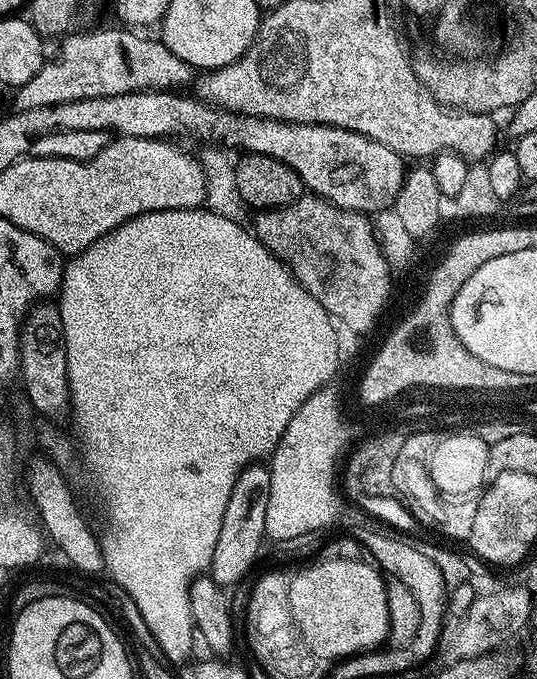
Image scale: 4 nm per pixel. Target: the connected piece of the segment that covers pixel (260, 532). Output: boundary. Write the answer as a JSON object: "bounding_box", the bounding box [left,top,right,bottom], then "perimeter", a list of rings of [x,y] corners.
{"bounding_box":[210,463,272,590],"perimeter":[[[267,463],[248,464],[236,475],[230,502],[226,502],[226,514],[222,514],[222,530],[216,532],[218,542],[210,557],[210,575],[221,588],[228,590],[240,584],[255,566],[266,540],[266,506],[271,500],[272,470]]]}

